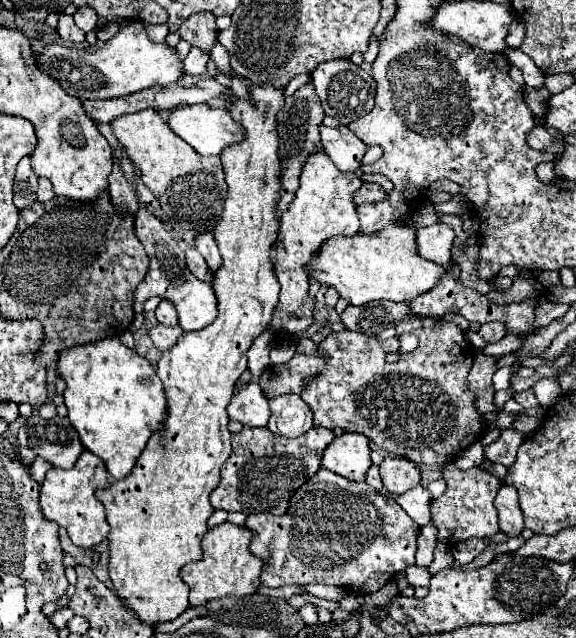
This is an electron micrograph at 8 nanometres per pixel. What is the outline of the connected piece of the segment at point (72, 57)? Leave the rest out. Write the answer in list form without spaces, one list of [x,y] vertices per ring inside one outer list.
[[[130,22],[128,26],[120,28],[114,38],[96,42],[92,48],[68,48],[50,44],[42,54],[38,54],[38,66],[42,72],[56,78],[70,96],[80,100],[118,98],[156,84],[172,84],[184,74],[184,64],[176,48],[168,46],[166,42],[152,42],[142,22]]]

